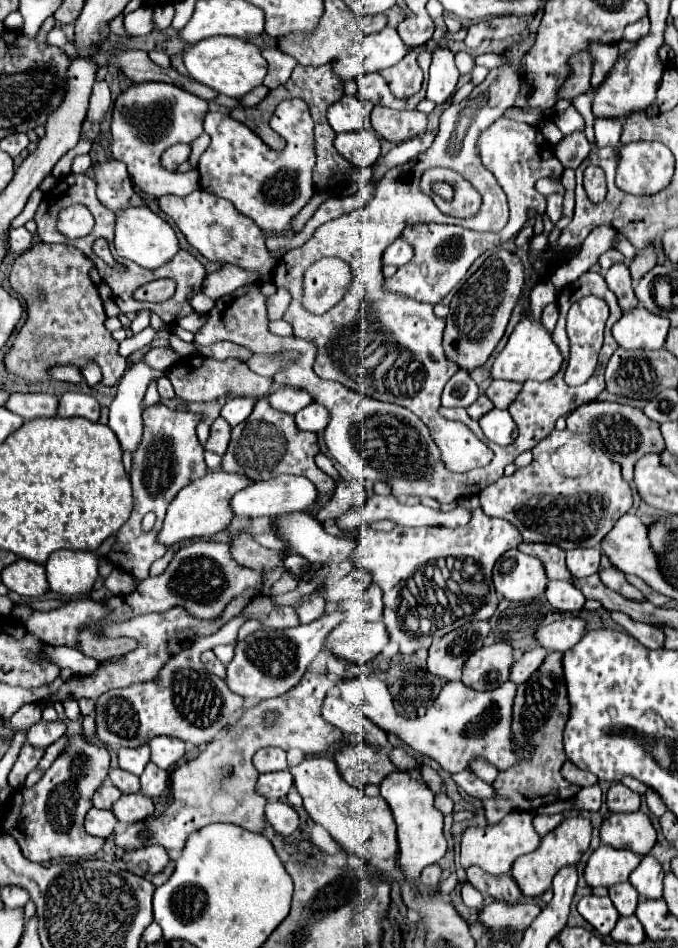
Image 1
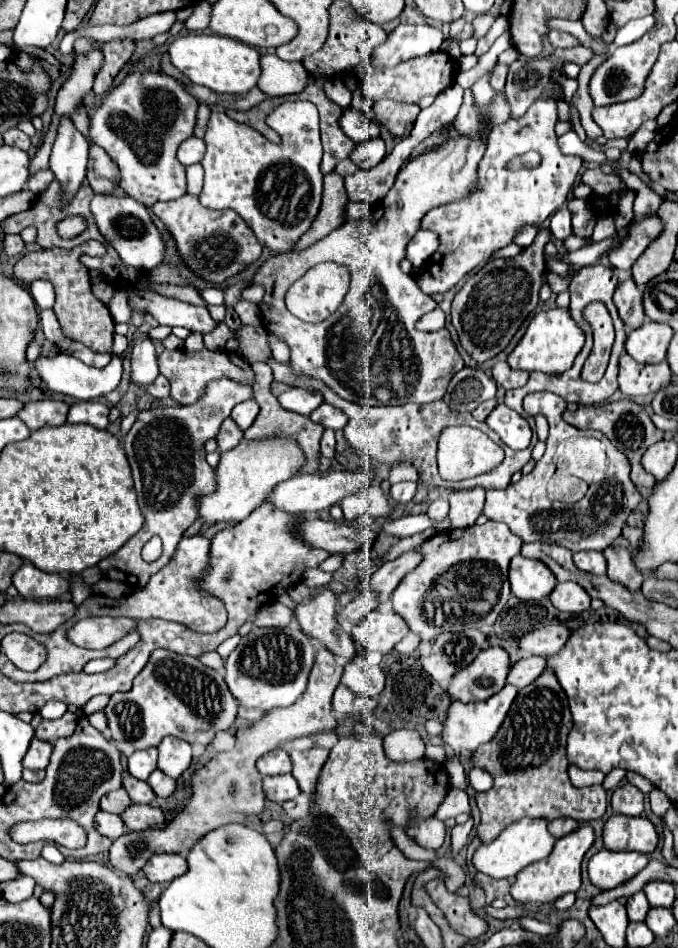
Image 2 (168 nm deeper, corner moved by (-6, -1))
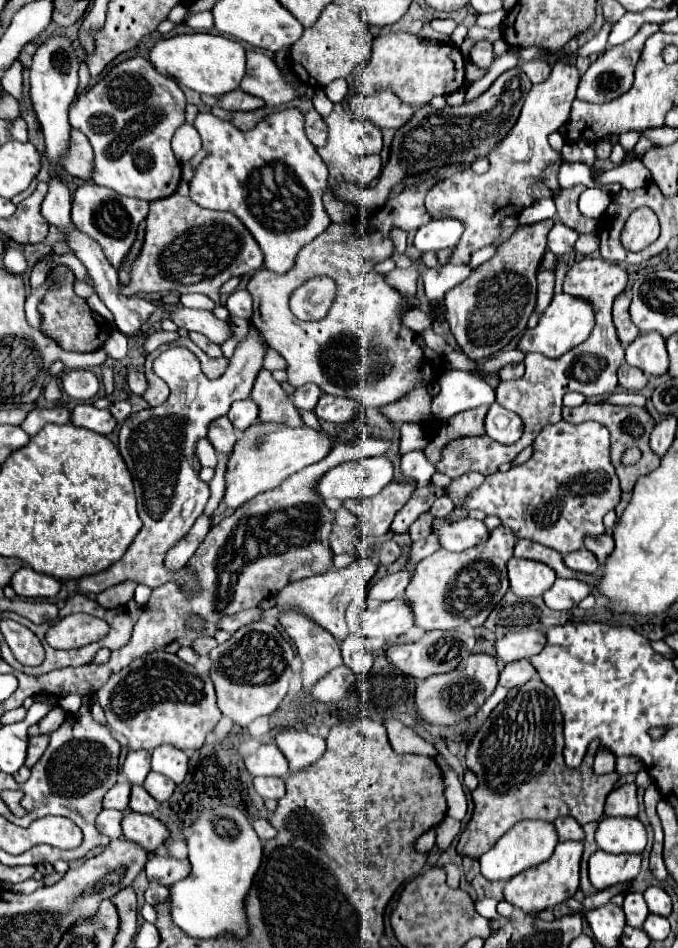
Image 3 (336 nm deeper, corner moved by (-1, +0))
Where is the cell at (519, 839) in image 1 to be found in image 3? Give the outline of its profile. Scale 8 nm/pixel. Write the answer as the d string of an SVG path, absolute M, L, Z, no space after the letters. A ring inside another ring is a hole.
M519 821L515 823L503 837L497 839L497 843L479 857L481 863L481 875L487 881L509 881L513 875L535 867L543 861L547 861L557 845L557 833L553 823L543 823L543 821Z

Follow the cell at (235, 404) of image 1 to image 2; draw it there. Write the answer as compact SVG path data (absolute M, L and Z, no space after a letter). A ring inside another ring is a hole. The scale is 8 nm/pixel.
M246 400L246 402L240 402L238 406L234 406L232 418L234 418L234 422L236 422L242 430L248 430L248 428L254 424L254 420L256 420L258 410L260 410L260 408L258 408L256 400Z

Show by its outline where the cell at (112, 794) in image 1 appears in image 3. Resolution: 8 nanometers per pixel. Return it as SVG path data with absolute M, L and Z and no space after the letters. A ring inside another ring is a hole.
M117 783L111 787L105 797L103 797L103 809L117 809L117 811L127 811L129 809L129 793L131 793L131 783Z

